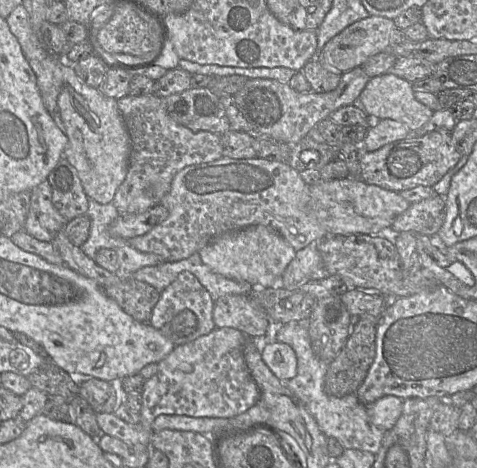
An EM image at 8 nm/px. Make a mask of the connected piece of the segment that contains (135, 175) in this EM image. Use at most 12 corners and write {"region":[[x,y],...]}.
{"region":[[156,94],[117,100],[131,138],[119,215],[159,205],[176,173],[223,157]]}

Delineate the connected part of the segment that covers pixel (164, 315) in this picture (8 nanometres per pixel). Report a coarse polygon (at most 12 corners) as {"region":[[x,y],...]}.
{"region":[[184,271],[149,323],[175,346],[216,328],[215,301]]}

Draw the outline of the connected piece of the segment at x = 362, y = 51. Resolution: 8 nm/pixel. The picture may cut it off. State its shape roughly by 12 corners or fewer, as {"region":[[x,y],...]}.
{"region":[[368,16],[327,42],[319,62],[339,73],[389,49],[392,19]]}

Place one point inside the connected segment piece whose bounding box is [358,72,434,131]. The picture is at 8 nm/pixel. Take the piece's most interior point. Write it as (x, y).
(387, 96)

